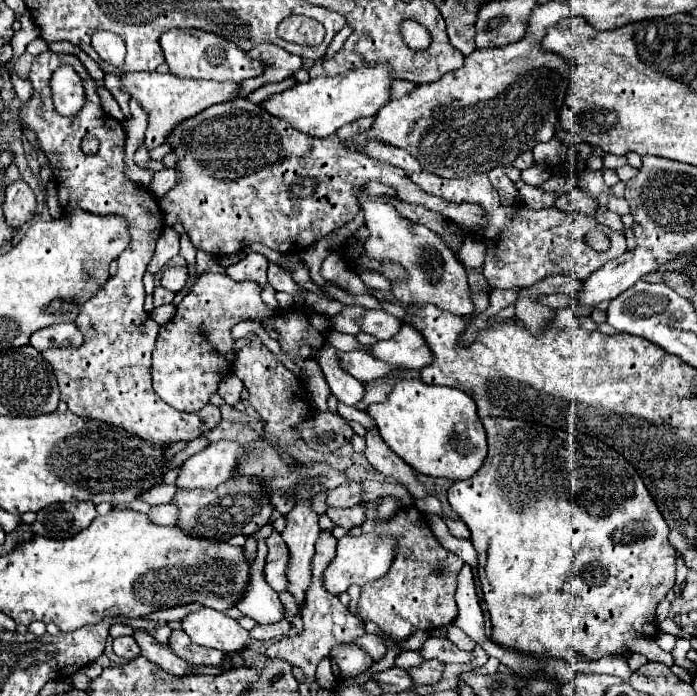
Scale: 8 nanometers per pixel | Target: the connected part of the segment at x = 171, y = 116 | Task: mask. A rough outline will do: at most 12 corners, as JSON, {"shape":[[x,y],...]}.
{"shape":[[157,71],[121,75],[149,115],[147,151],[239,83]]}

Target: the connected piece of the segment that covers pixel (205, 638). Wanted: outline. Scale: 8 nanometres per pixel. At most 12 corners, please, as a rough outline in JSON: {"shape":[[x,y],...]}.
{"shape":[[207,607],[181,621],[193,643],[243,651],[253,641],[235,619]]}

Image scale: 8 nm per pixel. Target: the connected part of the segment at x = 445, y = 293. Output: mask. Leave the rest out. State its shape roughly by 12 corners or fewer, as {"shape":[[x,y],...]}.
{"shape":[[355,195],[367,257],[399,263],[397,301],[471,315],[467,273],[395,197]]}

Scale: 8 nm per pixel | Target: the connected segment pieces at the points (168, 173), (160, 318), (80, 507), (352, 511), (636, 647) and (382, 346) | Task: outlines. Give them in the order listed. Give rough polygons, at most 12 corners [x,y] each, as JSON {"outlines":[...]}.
{"outlines":[[[163,169],[153,175],[149,191],[159,199],[175,187],[179,171]],[[176,306],[154,308],[152,319],[163,326],[172,320]],[[89,501],[55,503],[37,513],[35,535],[69,539],[95,515]],[[365,505],[349,509],[329,507],[327,515],[337,525],[351,529],[365,521]],[[653,637],[627,641],[627,651],[649,661],[673,665],[673,655],[663,651]],[[411,325],[371,345],[371,355],[397,369],[433,361]]]}

